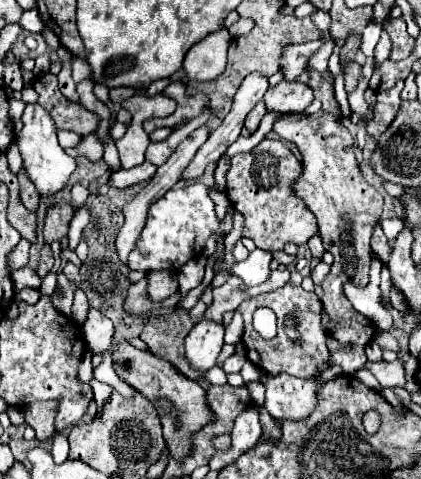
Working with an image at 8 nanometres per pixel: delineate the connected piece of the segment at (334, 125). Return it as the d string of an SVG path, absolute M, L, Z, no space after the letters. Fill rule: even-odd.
M303 112L277 114L273 130L283 140L291 140L303 156L303 178L299 178L297 194L313 210L319 222L325 250L329 250L335 256L331 272L321 286L325 292L323 306L327 314L331 316L331 324L329 324L331 336L335 336L339 342L355 344L355 350L351 354L339 354L339 352L331 354L329 364L331 366L339 364L345 374L355 374L367 364L365 346L373 338L375 324L351 306L351 302L347 300L343 292L343 284L351 280L355 286L363 288L369 282L369 264L371 264L369 242L371 242L373 224L379 220L381 210L383 210L383 198L373 186L365 182L365 176L355 158L353 138L349 130L341 124L341 120L335 118L333 114L321 112L321 118L307 116Z

